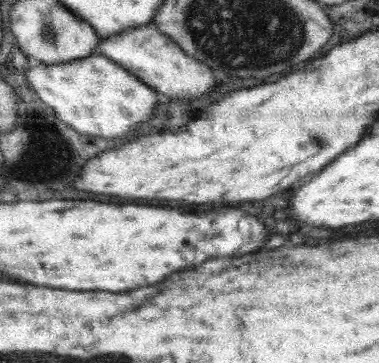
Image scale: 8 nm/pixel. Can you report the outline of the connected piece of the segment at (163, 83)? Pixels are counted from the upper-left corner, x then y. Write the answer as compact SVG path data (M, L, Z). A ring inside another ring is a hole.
M154 23L135 26L115 36L108 36L108 39L100 40L96 52L106 55L131 71L142 82L154 88L157 94L160 92L170 98L186 98L186 100L204 98L216 88L217 84L222 83L214 78L212 70L206 64L188 56L169 36L162 34Z

